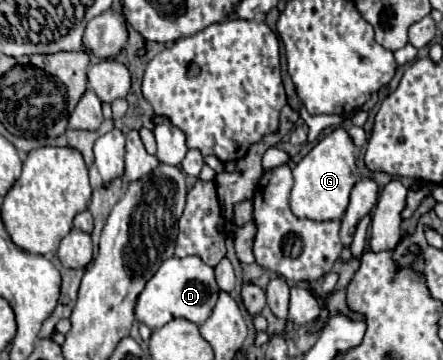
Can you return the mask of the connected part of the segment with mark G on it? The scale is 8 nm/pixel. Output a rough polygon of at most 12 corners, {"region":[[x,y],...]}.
{"region":[[343,127],[292,169],[291,211],[341,219],[359,177]]}

